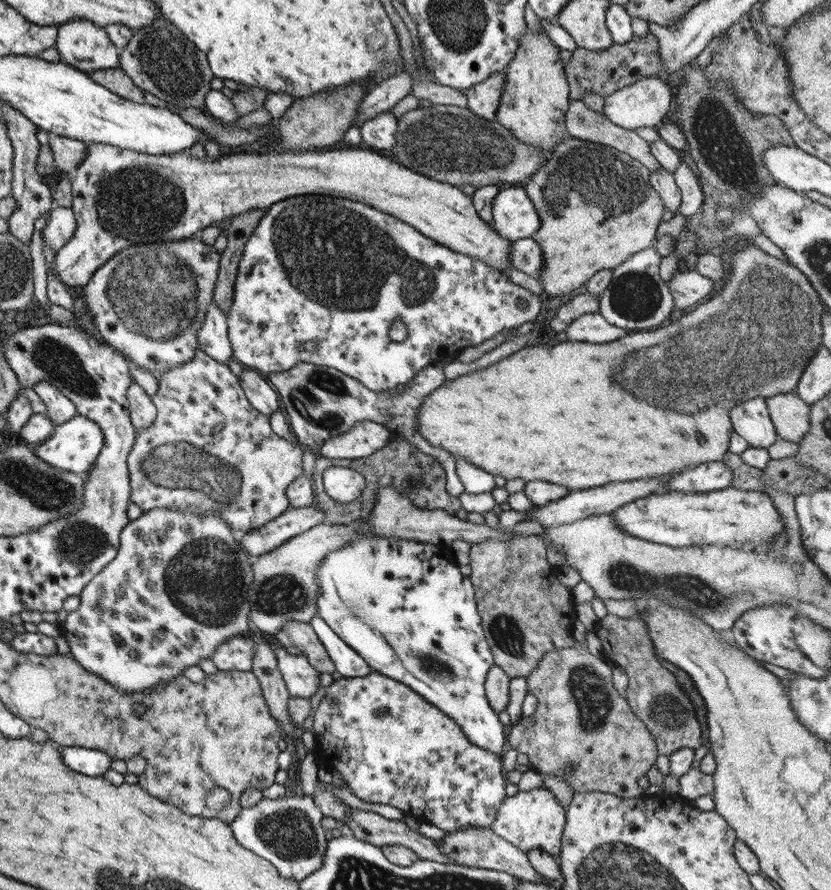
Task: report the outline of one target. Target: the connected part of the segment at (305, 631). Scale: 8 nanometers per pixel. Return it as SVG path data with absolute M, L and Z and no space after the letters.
M288 621L275 634L282 647L295 646L309 660L309 663L320 673L331 674L336 671L335 664L311 623Z

